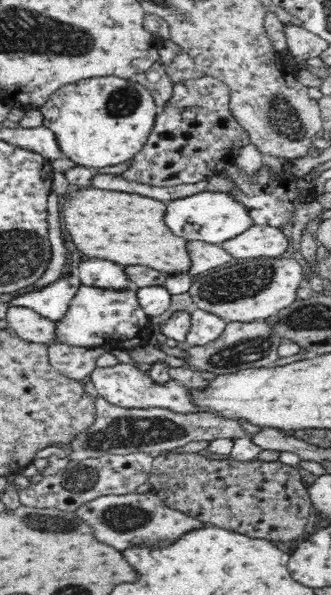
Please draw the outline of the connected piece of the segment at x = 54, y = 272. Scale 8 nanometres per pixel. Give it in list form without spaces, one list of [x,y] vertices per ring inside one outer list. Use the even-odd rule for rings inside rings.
[[[54,190],[48,194],[48,241],[50,242],[51,257],[44,273],[35,282],[34,288],[36,289],[58,279],[67,260],[67,249],[65,249],[60,236],[59,211],[57,207],[59,202],[58,197],[58,193]]]

